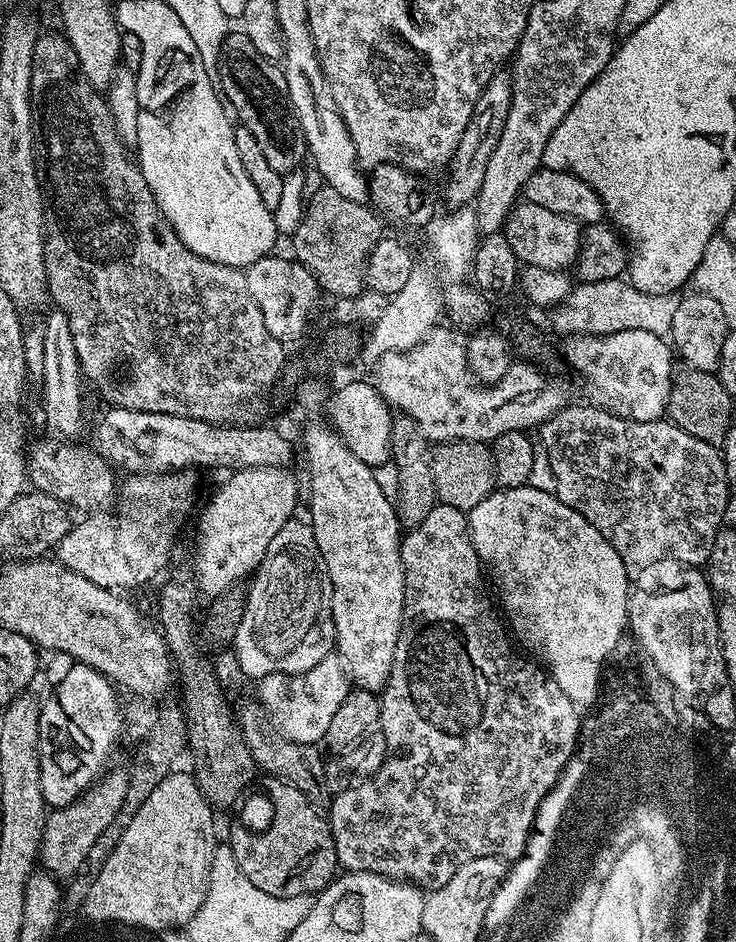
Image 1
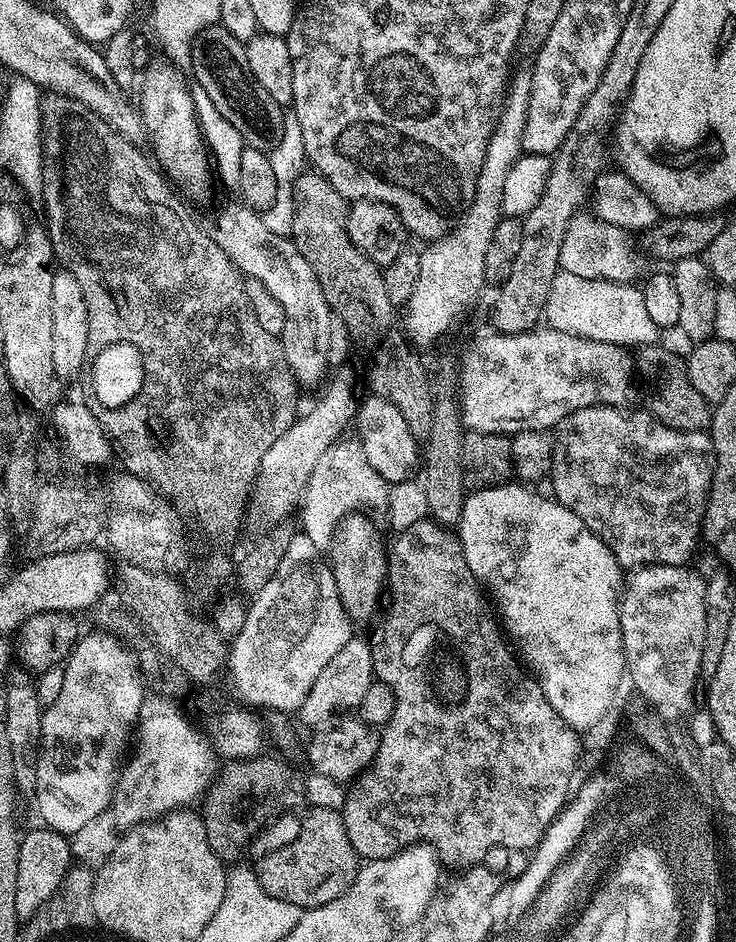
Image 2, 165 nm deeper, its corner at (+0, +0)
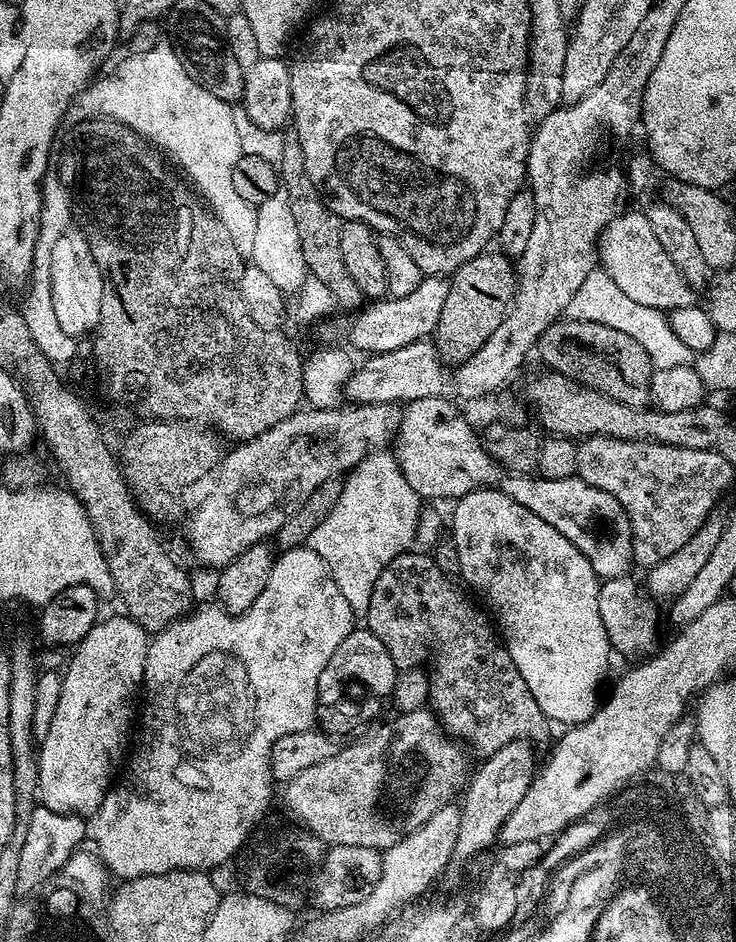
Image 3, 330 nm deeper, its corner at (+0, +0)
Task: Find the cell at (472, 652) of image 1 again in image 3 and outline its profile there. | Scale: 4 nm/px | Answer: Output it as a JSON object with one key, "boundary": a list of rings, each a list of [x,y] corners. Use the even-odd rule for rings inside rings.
{"boundary":[[[409,550],[395,556],[374,582],[366,626],[386,646],[398,670],[415,669],[431,655],[429,707],[442,730],[470,748],[477,759],[496,753],[512,741],[546,741],[550,721],[518,674],[495,625],[453,582],[423,551]]]}

